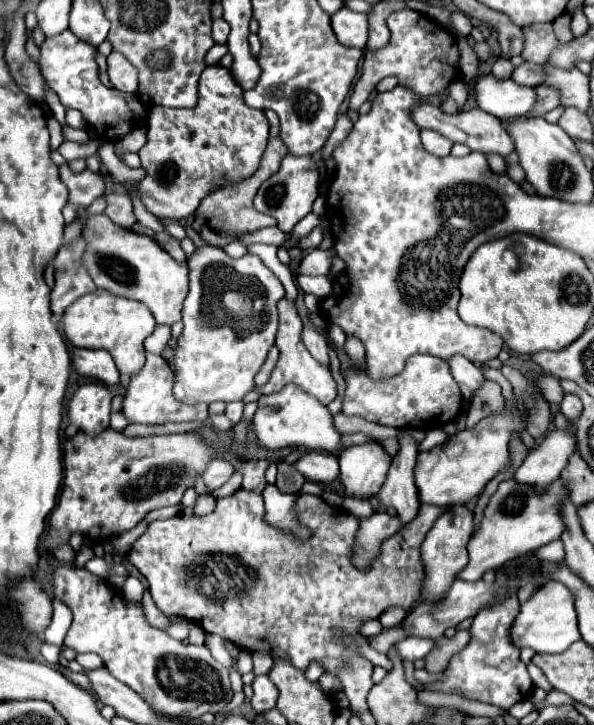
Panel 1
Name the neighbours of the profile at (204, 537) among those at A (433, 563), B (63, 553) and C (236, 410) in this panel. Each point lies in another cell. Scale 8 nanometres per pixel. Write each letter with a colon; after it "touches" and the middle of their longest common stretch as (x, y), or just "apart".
A: touches (420, 554)
B: apart
C: apart

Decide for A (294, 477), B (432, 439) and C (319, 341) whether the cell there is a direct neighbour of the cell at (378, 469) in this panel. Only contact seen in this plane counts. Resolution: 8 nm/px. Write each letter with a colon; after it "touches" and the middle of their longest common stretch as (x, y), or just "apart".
A: apart
B: apart
C: apart

